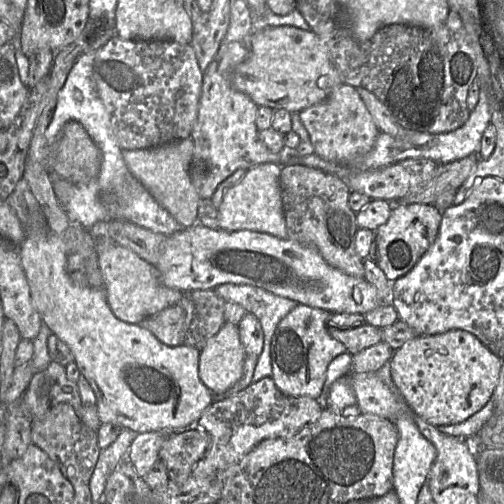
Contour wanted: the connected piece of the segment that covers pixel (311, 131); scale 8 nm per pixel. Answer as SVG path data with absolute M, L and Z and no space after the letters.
M345 83L335 87L323 102L301 110L299 117L308 132L314 154L339 164L347 164L368 153L380 132L357 89Z

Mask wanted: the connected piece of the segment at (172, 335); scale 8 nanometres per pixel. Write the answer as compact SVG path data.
M173 305L146 317L138 324L153 333L160 342L173 347L183 344L184 321L184 310L179 305Z

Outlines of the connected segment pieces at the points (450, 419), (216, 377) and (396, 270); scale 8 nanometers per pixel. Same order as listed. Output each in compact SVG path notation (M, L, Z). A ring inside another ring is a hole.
M461 329L417 335L390 359L391 377L405 406L436 427L463 422L483 408L492 398L501 367L499 356L475 335Z
M224 322L219 332L208 340L199 356L199 378L214 395L221 395L237 383L243 374L247 354L240 341L238 325Z
M395 204L388 220L374 230L368 257L384 272L390 282L410 271L435 241L442 213L433 204Z

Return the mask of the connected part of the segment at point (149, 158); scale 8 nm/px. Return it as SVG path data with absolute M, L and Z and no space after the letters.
M190 136L154 148L122 150L123 160L133 176L183 228L197 223L201 200L189 173L193 151L194 143Z

